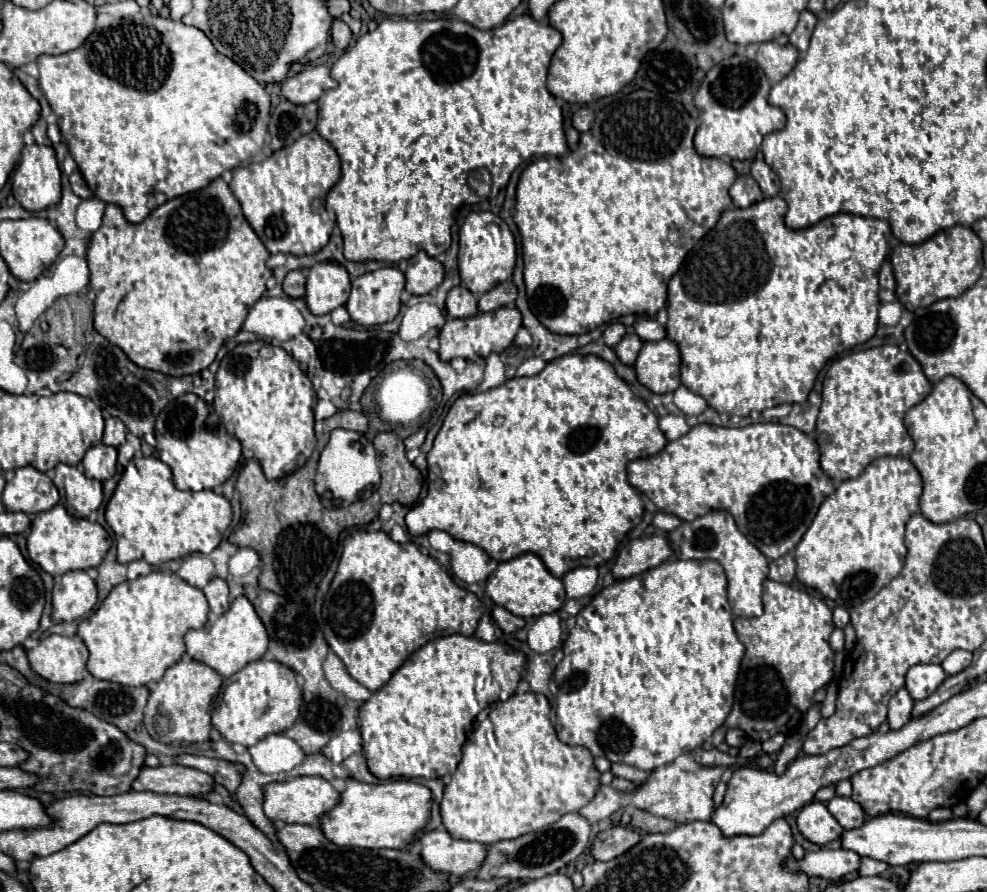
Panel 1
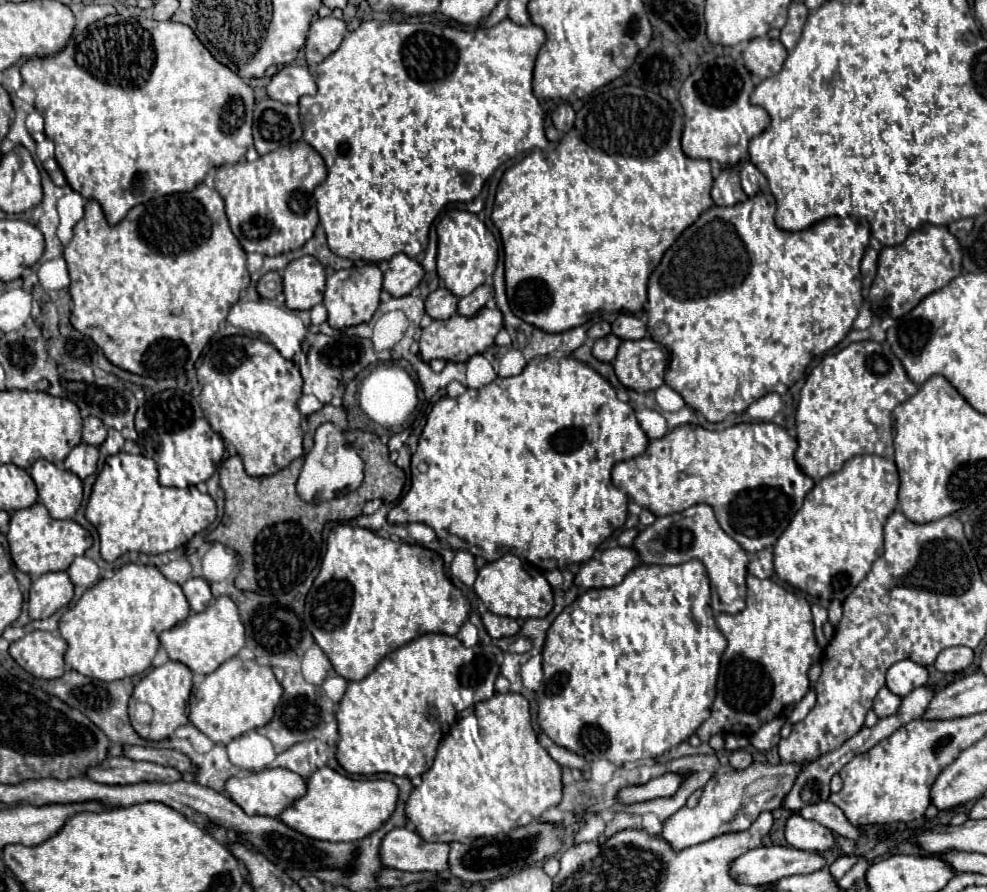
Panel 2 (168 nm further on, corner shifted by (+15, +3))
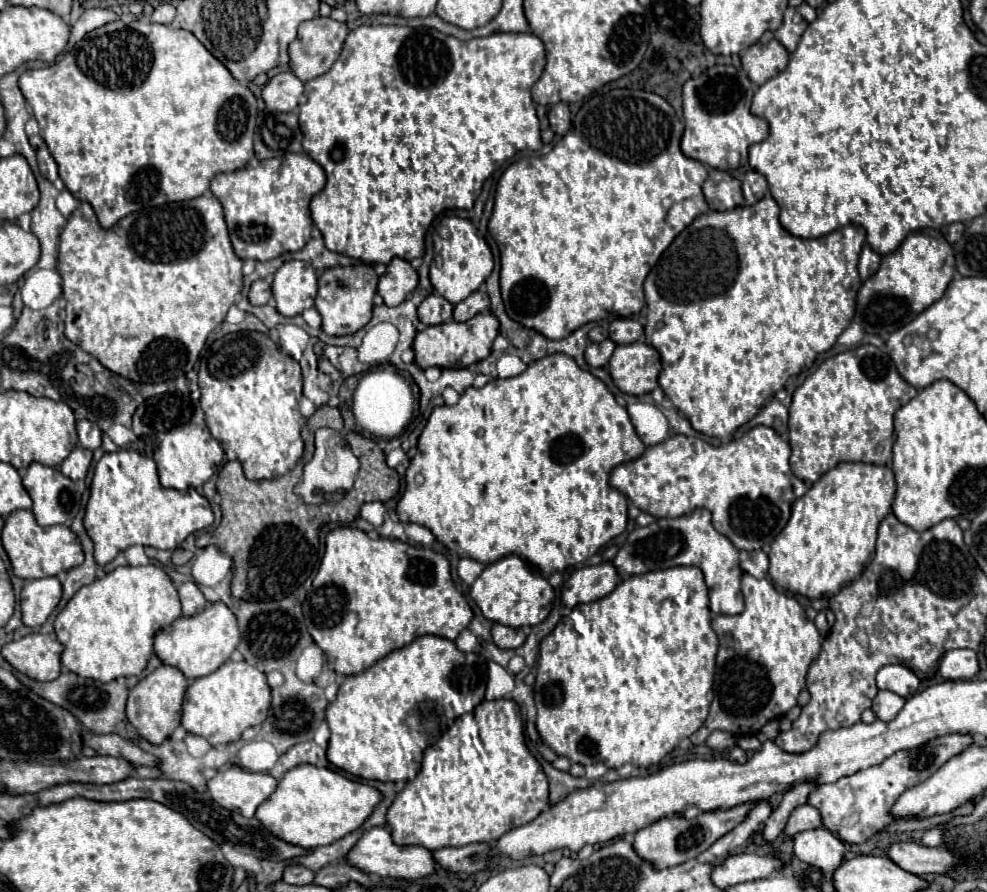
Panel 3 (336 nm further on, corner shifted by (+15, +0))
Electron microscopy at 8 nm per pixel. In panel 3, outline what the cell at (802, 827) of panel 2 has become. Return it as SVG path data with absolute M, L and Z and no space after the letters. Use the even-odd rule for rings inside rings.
M811 829L811 831L801 831L795 841L795 855L801 859L801 851L811 851L811 855L805 853L805 861L809 865L821 865L825 873L829 875L837 865L841 865L843 855L845 855L845 843L837 839L829 829ZM825 853L825 855L817 855ZM823 857L823 859L821 859Z

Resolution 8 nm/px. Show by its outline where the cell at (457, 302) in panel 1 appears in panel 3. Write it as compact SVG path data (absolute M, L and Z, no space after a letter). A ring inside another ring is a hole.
M431 293L417 307L417 315L425 325L441 325L453 319L453 305L437 293Z

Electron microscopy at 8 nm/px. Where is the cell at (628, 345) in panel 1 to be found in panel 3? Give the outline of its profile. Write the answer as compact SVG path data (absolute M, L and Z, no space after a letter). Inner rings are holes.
M605 339L601 343L591 343L585 349L585 361L591 367L605 367L609 363L609 357L613 355L613 349L615 349L615 343L611 339Z

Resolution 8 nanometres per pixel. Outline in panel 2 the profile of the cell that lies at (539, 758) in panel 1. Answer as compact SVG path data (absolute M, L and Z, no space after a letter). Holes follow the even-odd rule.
M497 692L491 700L477 702L460 713L457 724L437 750L435 764L423 774L423 782L413 788L405 810L417 834L427 842L473 842L501 832L507 834L509 830L533 822L547 808L557 806L563 798L561 778L563 766L549 756L531 728L527 698L515 692Z

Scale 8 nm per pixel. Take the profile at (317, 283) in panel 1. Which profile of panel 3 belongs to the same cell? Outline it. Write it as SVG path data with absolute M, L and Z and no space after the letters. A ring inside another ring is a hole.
M285 261L271 285L275 309L283 317L295 317L305 309L313 307L313 297L317 295L315 269L305 261Z

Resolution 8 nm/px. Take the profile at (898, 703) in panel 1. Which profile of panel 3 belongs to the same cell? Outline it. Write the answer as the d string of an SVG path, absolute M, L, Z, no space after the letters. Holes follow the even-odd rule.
M879 691L873 699L873 713L881 719L881 721L891 721L901 707L905 705L905 699L893 691Z

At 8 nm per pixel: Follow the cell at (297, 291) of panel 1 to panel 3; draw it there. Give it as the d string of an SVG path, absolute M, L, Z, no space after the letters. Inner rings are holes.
M263 279L255 281L249 289L249 303L251 305L265 305L271 299L271 285Z

